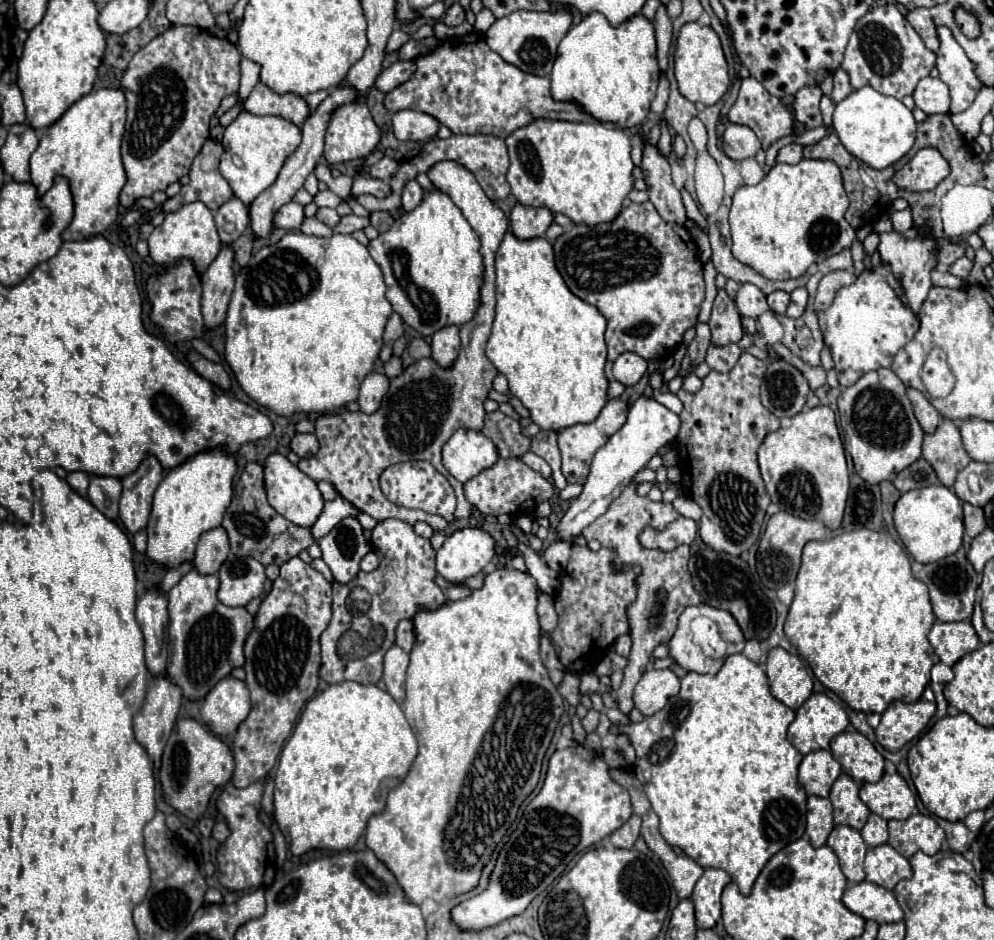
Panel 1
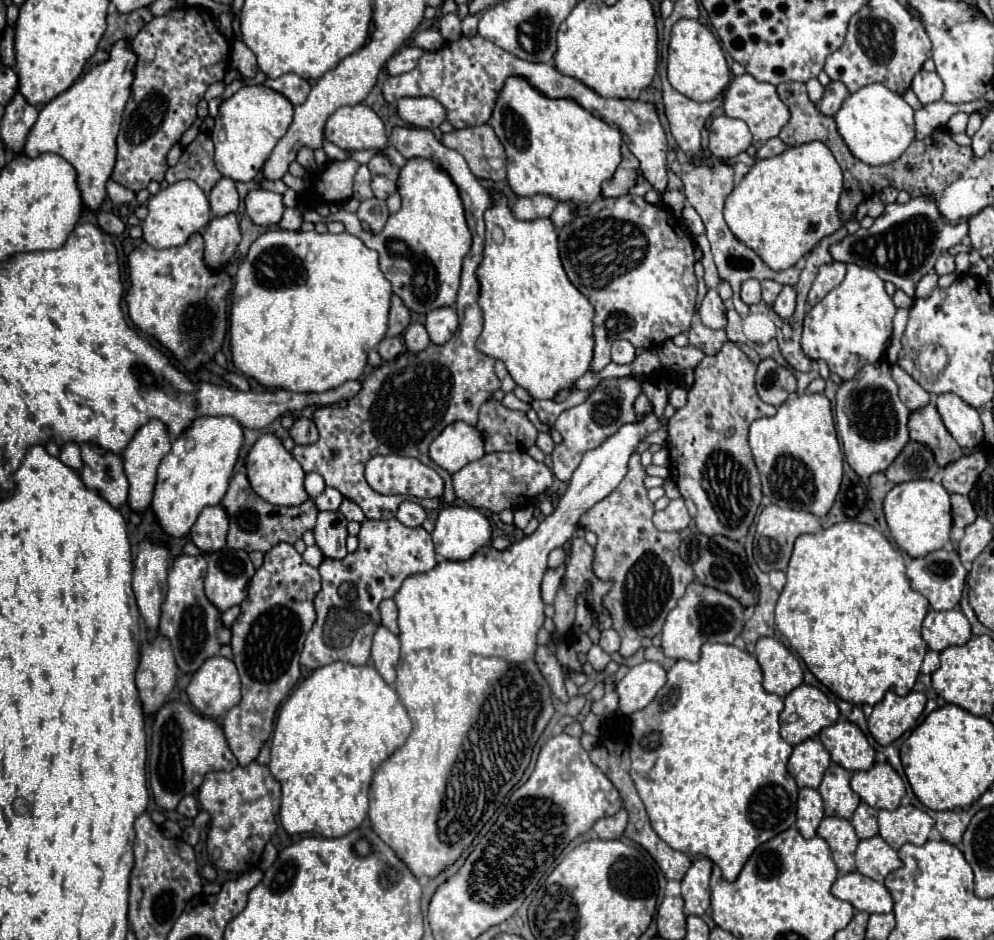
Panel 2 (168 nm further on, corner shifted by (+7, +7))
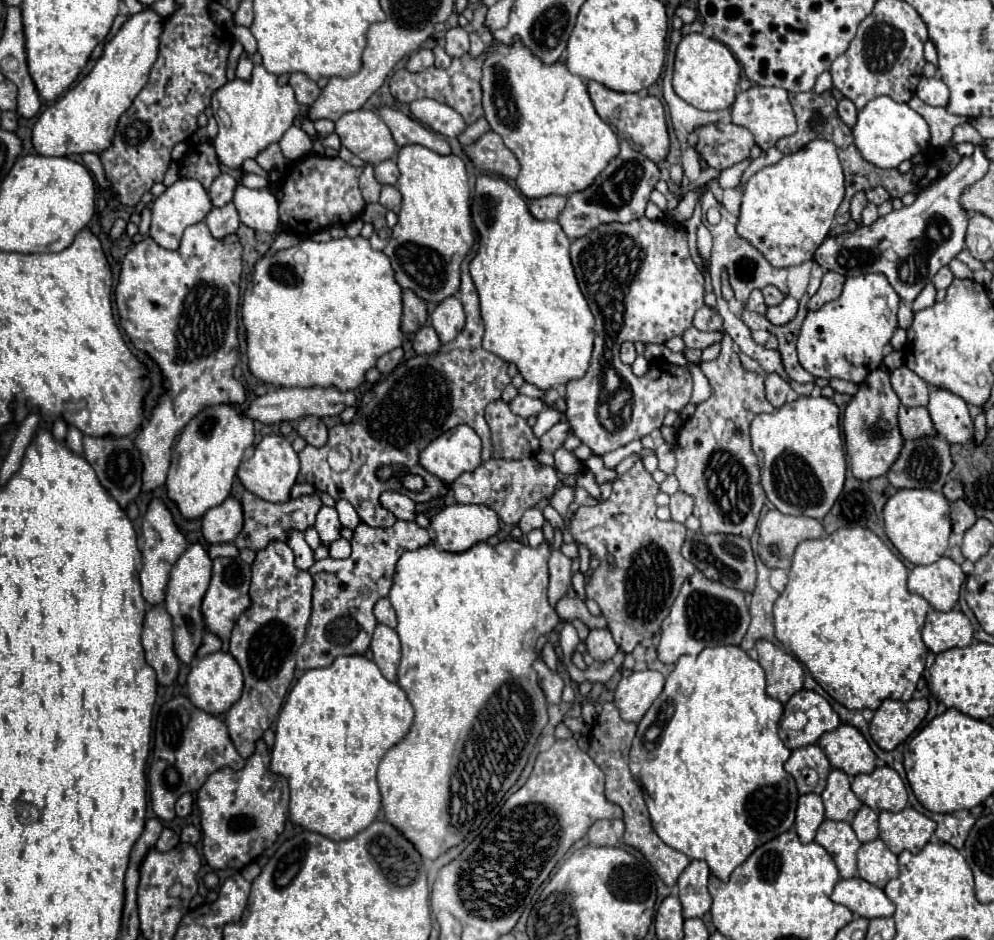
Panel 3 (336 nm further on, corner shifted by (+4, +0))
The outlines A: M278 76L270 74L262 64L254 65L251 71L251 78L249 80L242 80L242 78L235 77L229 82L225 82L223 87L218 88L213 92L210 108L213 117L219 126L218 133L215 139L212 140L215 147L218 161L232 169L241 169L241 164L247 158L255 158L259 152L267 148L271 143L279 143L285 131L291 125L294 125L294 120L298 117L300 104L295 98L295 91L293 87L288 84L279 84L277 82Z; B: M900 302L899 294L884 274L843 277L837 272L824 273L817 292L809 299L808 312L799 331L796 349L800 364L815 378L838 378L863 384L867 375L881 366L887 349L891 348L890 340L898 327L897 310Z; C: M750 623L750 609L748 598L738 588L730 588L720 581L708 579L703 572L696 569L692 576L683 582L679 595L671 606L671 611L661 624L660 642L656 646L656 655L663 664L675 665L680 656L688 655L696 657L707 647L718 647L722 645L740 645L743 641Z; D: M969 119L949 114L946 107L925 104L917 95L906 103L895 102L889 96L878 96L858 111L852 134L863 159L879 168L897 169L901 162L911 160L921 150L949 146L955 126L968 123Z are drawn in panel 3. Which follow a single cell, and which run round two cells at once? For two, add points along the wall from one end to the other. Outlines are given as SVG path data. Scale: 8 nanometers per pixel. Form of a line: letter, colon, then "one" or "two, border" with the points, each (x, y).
A: one
B: two, border (846, 277), (842, 289), (836, 298), (827, 301), (817, 309), (808, 311)
C: one
D: two, border (905, 103), (914, 109), (928, 126), (930, 133), (929, 144), (931, 147)

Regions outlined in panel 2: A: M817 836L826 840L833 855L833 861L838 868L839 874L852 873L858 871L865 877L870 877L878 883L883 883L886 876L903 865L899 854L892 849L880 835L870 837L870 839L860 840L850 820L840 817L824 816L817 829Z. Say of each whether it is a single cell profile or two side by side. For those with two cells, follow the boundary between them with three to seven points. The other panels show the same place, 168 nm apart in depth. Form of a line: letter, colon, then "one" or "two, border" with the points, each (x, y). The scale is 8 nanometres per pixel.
A: two, border (861, 840), (853, 852), (857, 870)

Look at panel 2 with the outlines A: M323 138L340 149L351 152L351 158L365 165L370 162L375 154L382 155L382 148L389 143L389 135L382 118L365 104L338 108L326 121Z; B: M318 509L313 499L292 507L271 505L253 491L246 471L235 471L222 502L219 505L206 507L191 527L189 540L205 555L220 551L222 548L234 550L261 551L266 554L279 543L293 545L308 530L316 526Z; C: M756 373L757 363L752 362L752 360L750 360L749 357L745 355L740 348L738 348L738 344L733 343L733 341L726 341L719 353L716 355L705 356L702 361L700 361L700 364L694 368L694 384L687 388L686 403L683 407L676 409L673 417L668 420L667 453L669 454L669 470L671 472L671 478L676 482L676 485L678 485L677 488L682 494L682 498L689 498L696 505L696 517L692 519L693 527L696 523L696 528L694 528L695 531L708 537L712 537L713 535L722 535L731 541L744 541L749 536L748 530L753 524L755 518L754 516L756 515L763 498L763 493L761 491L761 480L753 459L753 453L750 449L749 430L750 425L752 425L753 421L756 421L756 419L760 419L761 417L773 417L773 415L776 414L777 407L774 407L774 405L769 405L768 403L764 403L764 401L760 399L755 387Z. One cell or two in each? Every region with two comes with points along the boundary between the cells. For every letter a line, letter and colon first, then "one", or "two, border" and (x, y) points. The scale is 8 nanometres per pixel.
A: two, border (381, 149), (356, 149), (351, 152)
B: two, border (221, 504), (228, 519), (226, 546)
C: one

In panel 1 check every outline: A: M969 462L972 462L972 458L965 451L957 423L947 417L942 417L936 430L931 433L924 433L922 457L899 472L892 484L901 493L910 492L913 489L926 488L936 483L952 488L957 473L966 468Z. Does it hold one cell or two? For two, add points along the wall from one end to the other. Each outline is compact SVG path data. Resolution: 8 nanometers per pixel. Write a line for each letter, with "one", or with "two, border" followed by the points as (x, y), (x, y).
A: two, border (922, 456), (934, 469), (935, 475), (940, 482)

